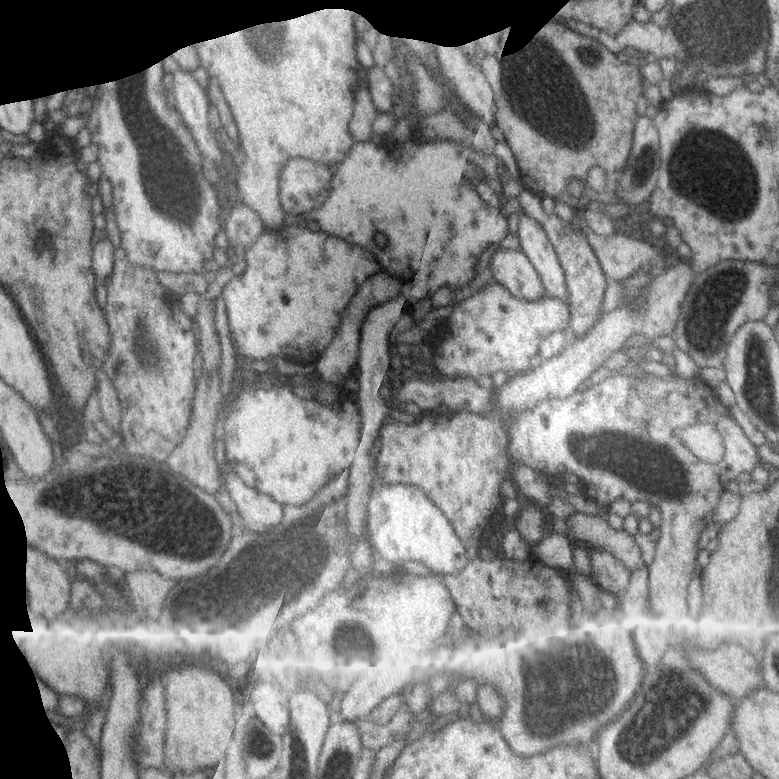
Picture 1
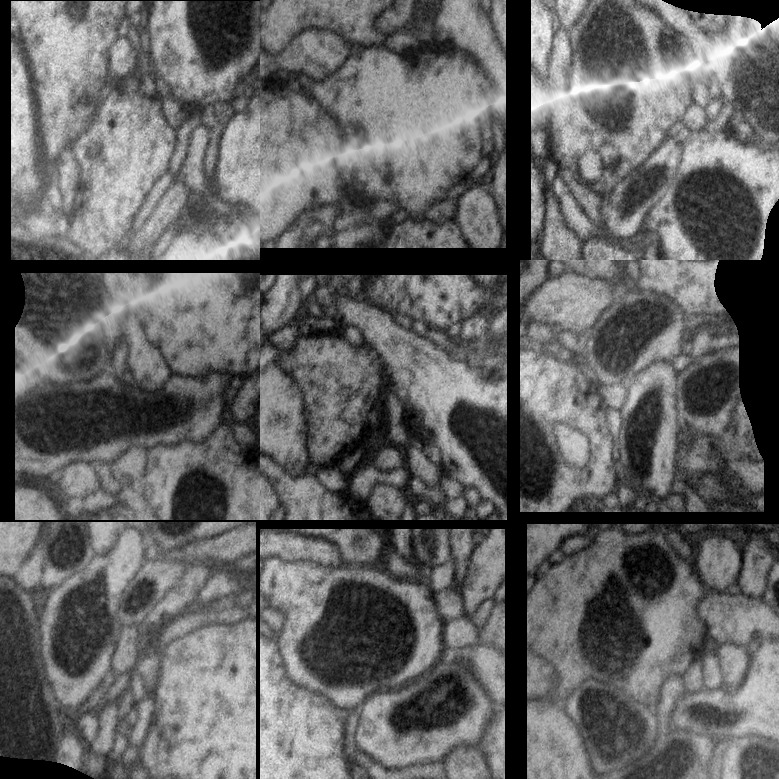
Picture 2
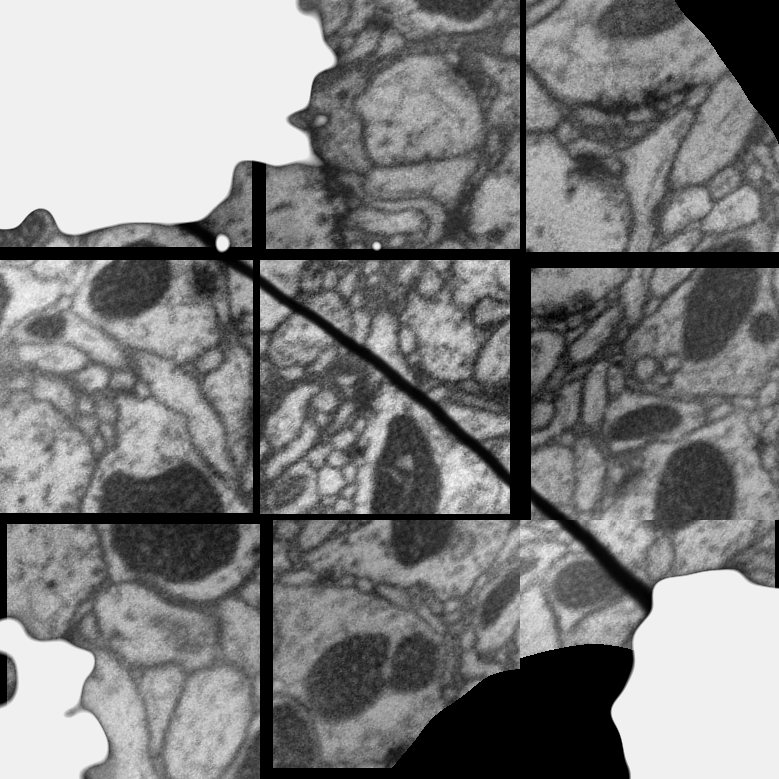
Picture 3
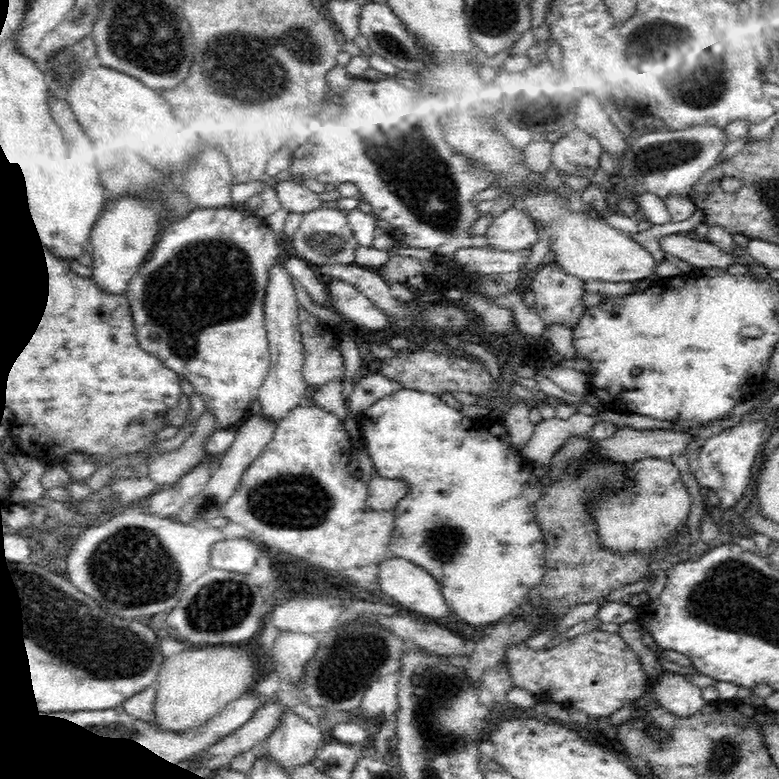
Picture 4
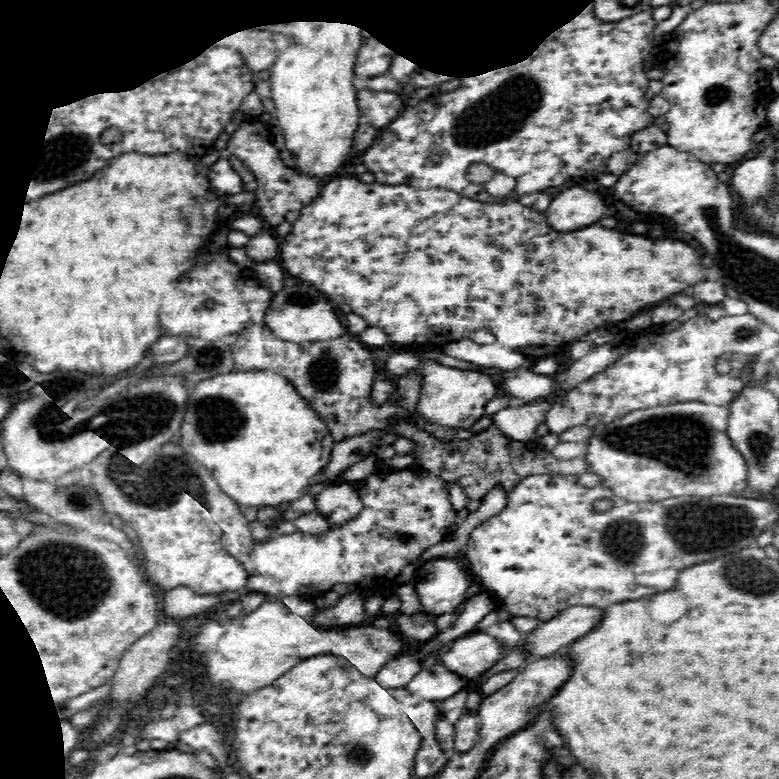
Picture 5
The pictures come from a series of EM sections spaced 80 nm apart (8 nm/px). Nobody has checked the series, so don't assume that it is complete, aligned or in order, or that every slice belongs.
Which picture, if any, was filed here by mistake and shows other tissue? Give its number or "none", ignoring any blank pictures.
5

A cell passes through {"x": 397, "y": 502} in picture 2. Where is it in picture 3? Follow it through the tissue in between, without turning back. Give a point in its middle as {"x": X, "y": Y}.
{"x": 282, "y": 426}

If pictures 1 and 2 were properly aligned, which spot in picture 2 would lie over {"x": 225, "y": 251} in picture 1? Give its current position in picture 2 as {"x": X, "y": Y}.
{"x": 238, "y": 92}

